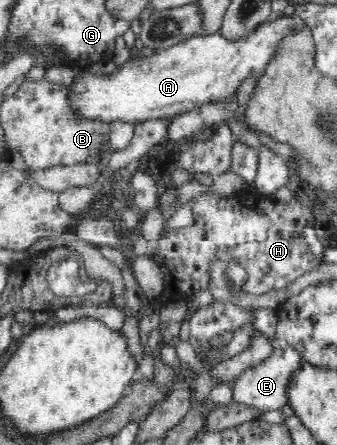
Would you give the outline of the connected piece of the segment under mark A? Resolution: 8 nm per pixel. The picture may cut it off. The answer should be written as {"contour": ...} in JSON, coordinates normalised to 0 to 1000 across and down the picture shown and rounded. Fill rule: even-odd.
{"contour":[[[831,36],[766,52],[703,88],[682,88],[653,67],[576,79],[496,110],[374,137],[329,166],[270,166],[255,157],[208,191],[208,222],[231,258],[261,267],[309,267],[318,276],[335,270],[383,276],[418,276],[439,267],[499,270],[599,243],[605,234],[671,234],[703,216],[718,184],[736,175],[763,182],[777,175],[837,90],[905,56],[896,38]]]}

